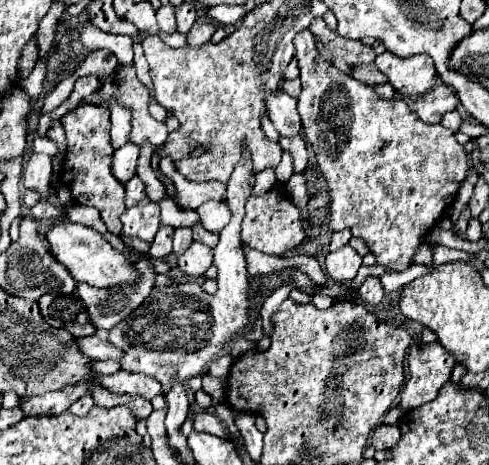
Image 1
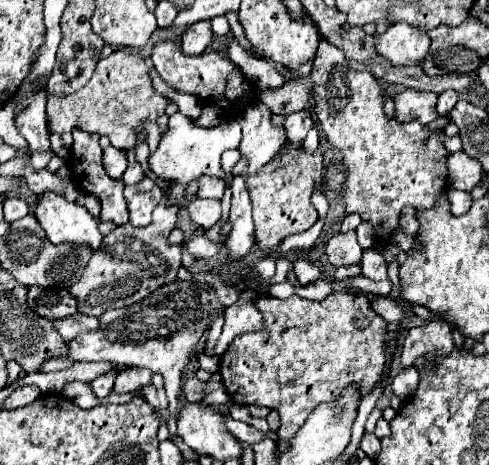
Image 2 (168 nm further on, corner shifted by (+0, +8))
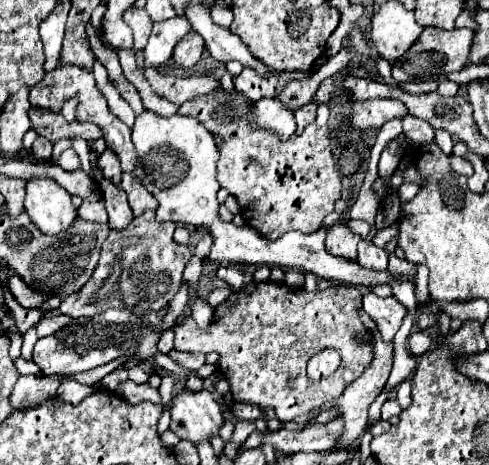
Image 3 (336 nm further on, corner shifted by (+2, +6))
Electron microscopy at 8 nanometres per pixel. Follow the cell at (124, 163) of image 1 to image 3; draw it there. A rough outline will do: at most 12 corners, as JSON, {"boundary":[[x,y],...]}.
{"boundary":[[104,150],[96,164],[102,178],[120,184],[120,160]]}

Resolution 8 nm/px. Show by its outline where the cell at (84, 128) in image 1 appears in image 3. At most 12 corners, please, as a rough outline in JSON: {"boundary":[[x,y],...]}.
{"boundary":[[90,156],[100,194],[110,216],[108,226],[126,228],[134,220],[124,190],[100,178]]}

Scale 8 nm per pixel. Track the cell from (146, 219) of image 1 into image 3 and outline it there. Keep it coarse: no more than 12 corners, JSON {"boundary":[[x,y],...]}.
{"boundary":[[124,174],[120,186],[128,194],[134,216],[156,208],[156,198]]}

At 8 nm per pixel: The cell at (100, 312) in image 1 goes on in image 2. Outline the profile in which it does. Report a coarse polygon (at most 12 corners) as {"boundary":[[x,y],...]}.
{"boundary":[[162,196],[146,228],[106,236],[70,288],[82,314],[130,306],[176,280]]}

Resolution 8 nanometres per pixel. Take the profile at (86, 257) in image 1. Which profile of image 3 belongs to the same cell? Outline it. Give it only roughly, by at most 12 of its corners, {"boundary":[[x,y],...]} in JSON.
{"boundary":[[52,178],[26,182],[24,208],[44,234],[76,220],[70,194]]}

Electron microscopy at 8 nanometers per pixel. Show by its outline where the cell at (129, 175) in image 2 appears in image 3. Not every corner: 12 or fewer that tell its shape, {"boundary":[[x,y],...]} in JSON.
{"boundary":[[58,64],[30,90],[30,104],[60,112],[78,98],[76,120],[104,132],[124,172],[136,154],[130,128],[106,106],[92,70]]}

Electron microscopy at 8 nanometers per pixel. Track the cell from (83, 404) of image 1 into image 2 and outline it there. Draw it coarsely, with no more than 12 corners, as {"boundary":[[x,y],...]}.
{"boundary":[[114,372],[98,376],[92,380],[94,396],[104,398],[116,378]]}

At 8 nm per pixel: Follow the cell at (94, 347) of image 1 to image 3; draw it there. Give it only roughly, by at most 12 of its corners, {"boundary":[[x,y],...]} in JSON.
{"boundary":[[52,314],[36,324],[40,338],[54,334],[70,322],[68,316]]}

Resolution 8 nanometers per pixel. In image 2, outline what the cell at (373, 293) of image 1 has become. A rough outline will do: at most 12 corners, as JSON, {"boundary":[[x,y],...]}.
{"boundary":[[364,250],[362,276],[386,280],[382,254]]}

